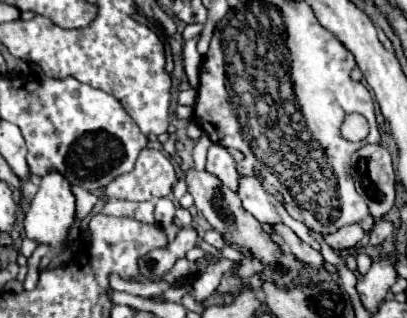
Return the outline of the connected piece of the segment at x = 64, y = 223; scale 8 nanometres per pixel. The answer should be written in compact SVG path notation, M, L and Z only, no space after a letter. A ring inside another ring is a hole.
M46 172L40 178L38 192L30 204L30 210L26 212L26 220L24 220L26 236L32 240L38 240L40 244L46 242L50 246L58 246L64 242L72 222L74 222L74 194L70 190L68 180L64 180L60 172Z

